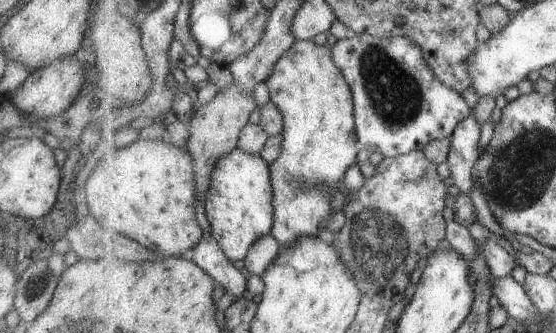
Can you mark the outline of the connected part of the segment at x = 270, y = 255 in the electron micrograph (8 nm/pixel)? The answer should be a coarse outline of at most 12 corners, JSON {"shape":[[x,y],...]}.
{"shape":[[274,235],[260,237],[242,262],[248,275],[262,277],[283,246]]}

